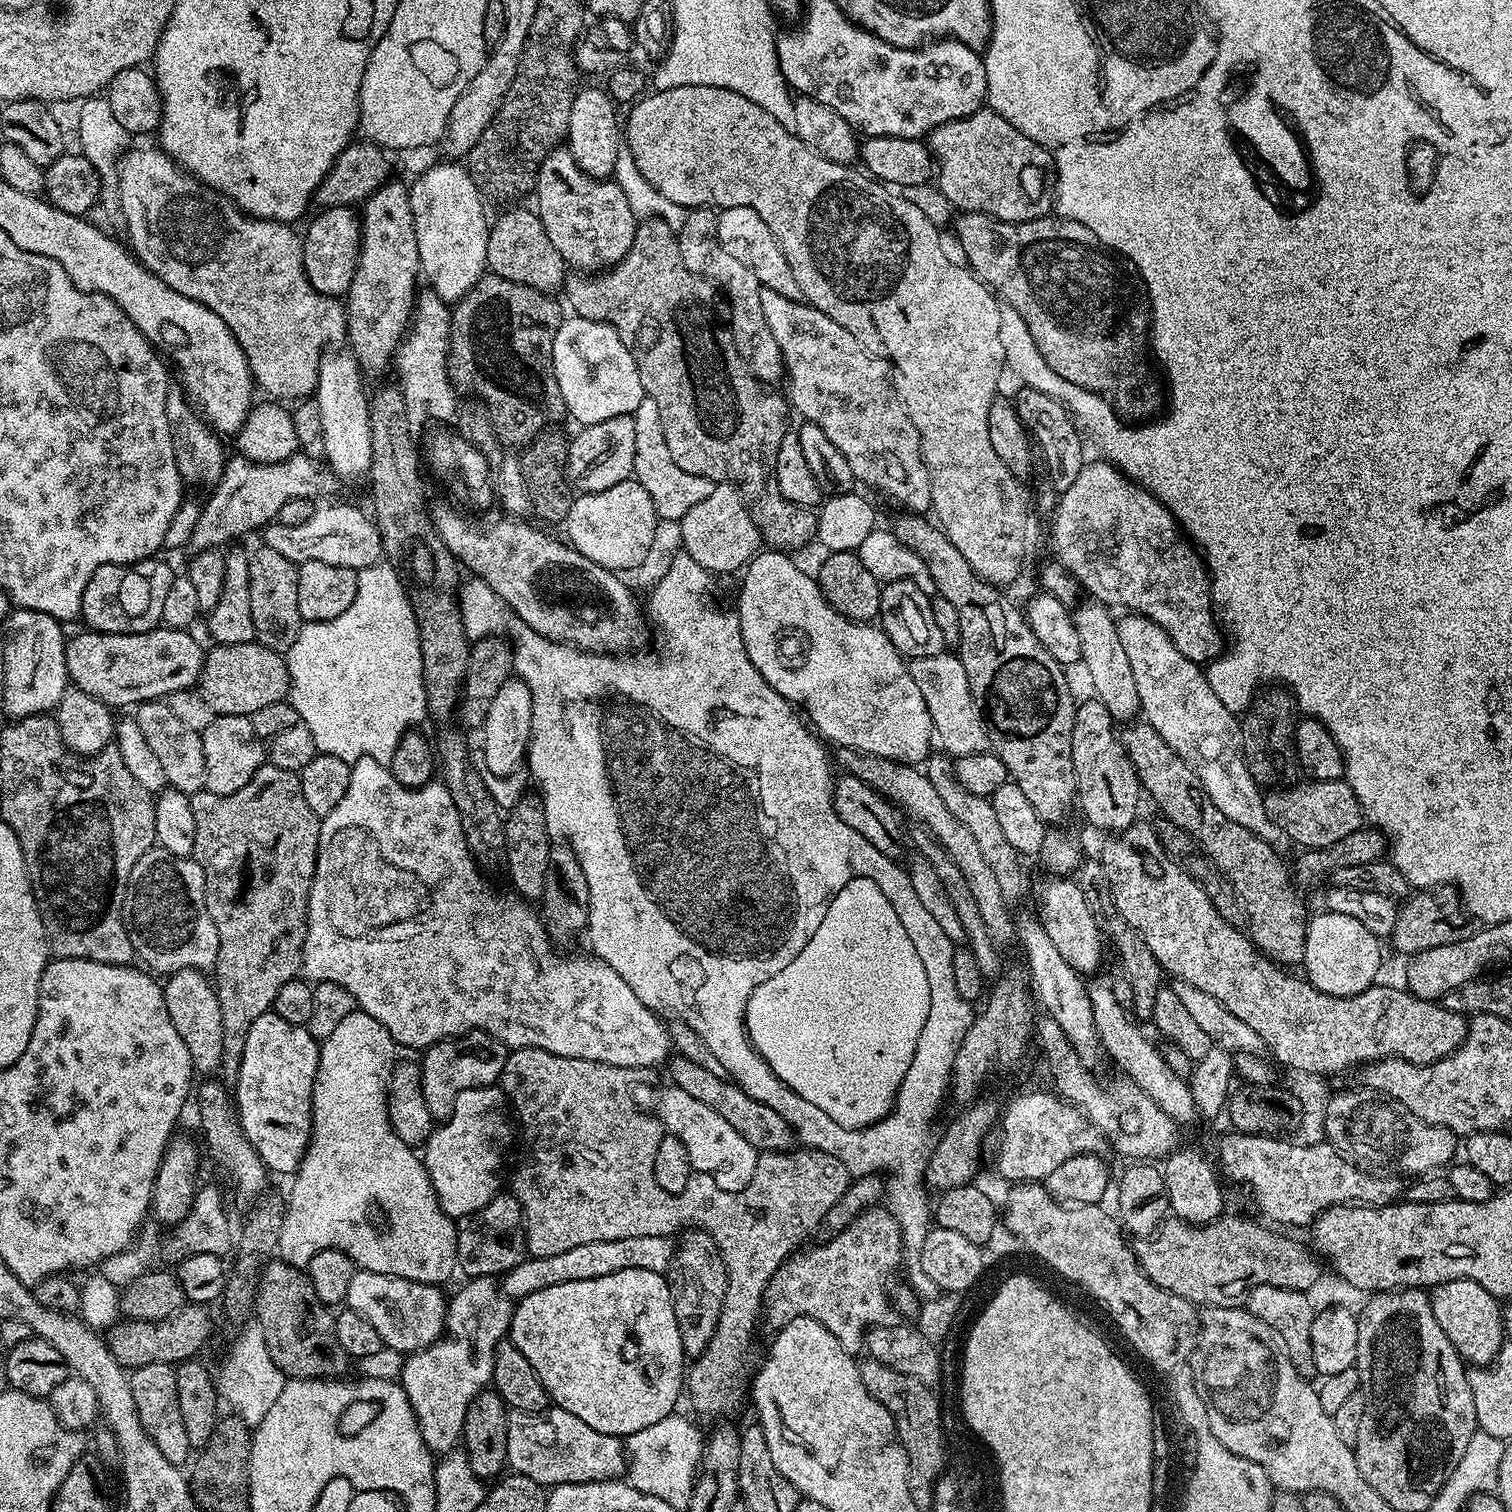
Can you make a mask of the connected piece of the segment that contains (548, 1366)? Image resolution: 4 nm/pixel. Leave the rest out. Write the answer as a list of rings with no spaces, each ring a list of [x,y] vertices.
[[[618,1270],[614,1274],[606,1274],[606,1278],[590,1278],[582,1282],[562,1282],[558,1286],[546,1286],[534,1294],[524,1296],[515,1301],[512,1309],[512,1326],[510,1339],[530,1366],[534,1366],[534,1374],[542,1382],[549,1401],[555,1407],[574,1414],[574,1418],[582,1418],[586,1426],[598,1430],[602,1434],[610,1434],[627,1438],[633,1436],[638,1430],[646,1430],[646,1426],[654,1426],[654,1422],[662,1422],[662,1418],[673,1415],[677,1411],[676,1403],[686,1388],[686,1357],[682,1338],[678,1334],[678,1322],[674,1318],[672,1305],[672,1289],[665,1277],[654,1270]]]

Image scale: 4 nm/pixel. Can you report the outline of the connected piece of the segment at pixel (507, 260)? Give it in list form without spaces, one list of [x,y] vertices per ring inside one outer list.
[[[516,208],[513,212],[504,212],[491,221],[486,242],[487,271],[493,276],[501,276],[510,282],[530,286],[539,292],[556,294],[563,289],[566,279],[566,265],[562,254],[554,250],[550,237],[542,226],[535,211],[527,212]]]

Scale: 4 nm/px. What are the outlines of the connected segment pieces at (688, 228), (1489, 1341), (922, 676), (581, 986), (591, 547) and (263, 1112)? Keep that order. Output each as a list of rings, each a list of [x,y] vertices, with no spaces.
[[[710,208],[691,209],[686,218],[686,226],[678,230],[680,253],[682,262],[686,262],[686,270],[703,276],[712,281],[728,295],[728,308],[732,311],[730,331],[740,357],[748,364],[748,369],[756,375],[756,379],[765,386],[776,386],[785,379],[784,359],[778,342],[774,342],[774,334],[770,334],[770,326],[766,326],[766,314],[762,314],[762,298],[760,297],[760,283],[754,278],[751,270],[746,270],[738,258],[726,254],[722,246],[716,241],[714,225],[717,213]]]
[[[1451,1280],[1437,1284],[1431,1289],[1430,1299],[1438,1326],[1442,1326],[1446,1338],[1450,1338],[1461,1360],[1472,1366],[1492,1363],[1492,1359],[1506,1342],[1501,1301],[1492,1296],[1490,1290],[1478,1286],[1478,1282],[1469,1280]]]
[[[945,650],[913,659],[908,669],[914,682],[918,682],[918,690],[922,690],[922,698],[926,698],[935,735],[939,743],[940,740],[944,743],[943,751],[953,758],[973,756],[975,752],[989,751],[988,726],[980,705],[972,697],[966,666],[962,666],[959,655],[951,656],[950,652]]]
[[[363,756],[352,764],[350,786],[346,786],[346,794],[338,801],[338,806],[330,810],[330,814],[322,817],[318,834],[318,850],[316,851],[316,873],[312,879],[312,889],[308,895],[308,925],[304,939],[304,958],[302,972],[309,981],[338,982],[342,990],[350,990],[356,999],[356,1007],[361,1012],[370,1014],[378,1022],[386,1026],[390,1038],[401,1049],[417,1048],[423,1050],[431,1044],[443,1040],[453,1040],[456,1036],[465,1036],[468,1032],[489,1032],[498,1038],[509,1049],[541,1048],[550,1054],[558,1054],[566,1058],[586,1058],[594,1062],[609,1064],[615,1068],[652,1068],[669,1059],[673,1051],[672,1037],[668,1035],[665,1021],[660,1021],[655,1011],[644,1005],[642,998],[634,994],[634,990],[604,960],[595,954],[588,956],[559,956],[554,949],[554,941],[548,935],[548,929],[541,913],[536,912],[531,903],[517,894],[495,896],[484,885],[481,869],[472,859],[468,849],[466,834],[462,830],[462,822],[458,810],[454,806],[454,798],[450,798],[450,790],[442,782],[429,782],[420,788],[407,788],[394,778],[391,767],[387,763]]]
[[[635,478],[618,482],[610,490],[585,492],[577,495],[570,506],[570,514],[562,522],[568,531],[567,543],[578,550],[590,562],[617,574],[625,574],[636,568],[652,552],[656,540],[658,517],[656,507],[646,490]]]
[[[271,1010],[258,1018],[254,1018],[254,1026],[250,1026],[250,1034],[246,1034],[246,1050],[242,1050],[242,1066],[240,1067],[240,1073],[234,1082],[234,1109],[239,1123],[242,1126],[242,1130],[246,1134],[246,1138],[254,1146],[256,1153],[262,1158],[264,1167],[268,1169],[269,1173],[295,1173],[296,1169],[300,1167],[302,1158],[306,1154],[308,1141],[312,1138],[312,1087],[316,1081],[316,1071],[318,1070],[319,1061],[320,1044],[308,1033],[305,1025],[286,1022],[286,1018],[278,1018],[278,1014]]]

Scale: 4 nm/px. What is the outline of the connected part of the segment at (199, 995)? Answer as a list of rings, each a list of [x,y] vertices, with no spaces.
[[[183,968],[171,973],[163,983],[164,1001],[174,1028],[190,1052],[192,1067],[201,1075],[217,1073],[222,1056],[222,1012],[215,985],[201,969]]]

